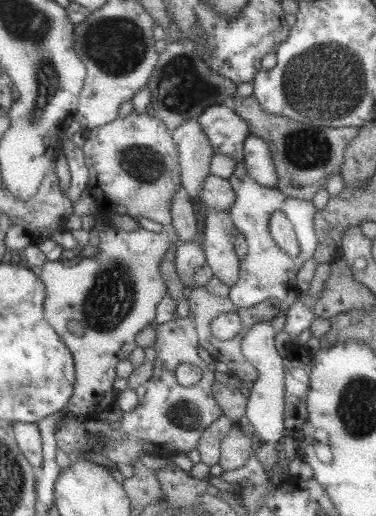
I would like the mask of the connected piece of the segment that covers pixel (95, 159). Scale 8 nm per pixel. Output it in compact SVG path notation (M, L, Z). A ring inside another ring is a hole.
M133 111L87 130L84 139L81 149L90 178L87 189L97 206L105 205L118 214L149 219L169 228L170 204L180 185L180 167L177 149L165 124L146 111Z

